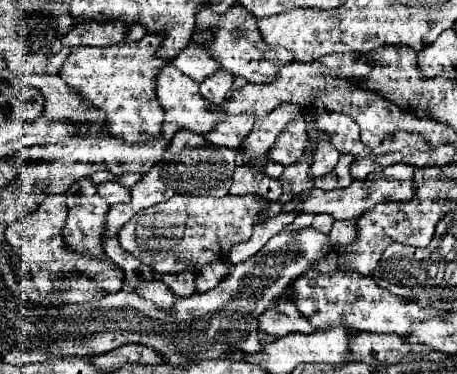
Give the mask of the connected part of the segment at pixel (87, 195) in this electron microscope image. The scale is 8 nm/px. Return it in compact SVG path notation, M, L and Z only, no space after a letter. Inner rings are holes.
M89 176L80 178L66 193L69 214L65 220L65 240L81 252L105 258L101 250L101 234L109 204L95 194L95 184Z

